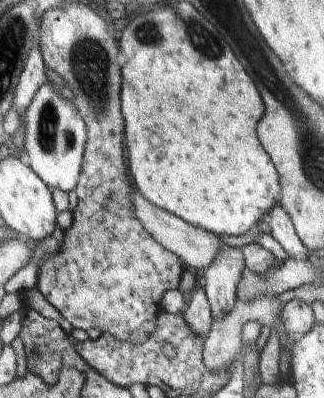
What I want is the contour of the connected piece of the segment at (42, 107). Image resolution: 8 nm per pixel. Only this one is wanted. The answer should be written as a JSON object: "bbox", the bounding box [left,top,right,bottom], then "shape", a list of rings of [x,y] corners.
{"bbox":[23,82,87,192],"shape":[[[45,82],[33,96],[29,108],[25,110],[25,128],[23,128],[23,152],[27,166],[51,188],[59,188],[63,192],[75,190],[81,162],[85,152],[87,130],[81,114],[75,110],[71,100],[65,100]]]}

